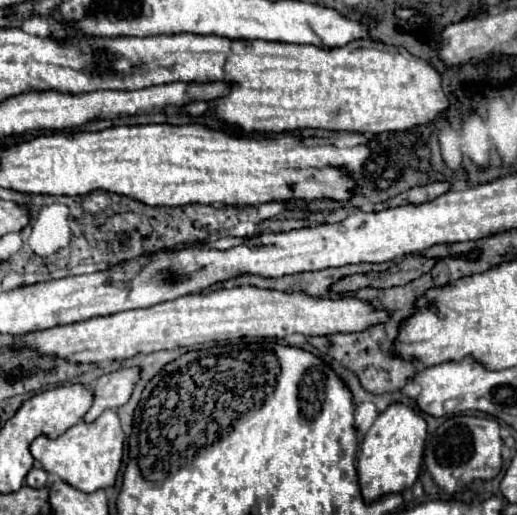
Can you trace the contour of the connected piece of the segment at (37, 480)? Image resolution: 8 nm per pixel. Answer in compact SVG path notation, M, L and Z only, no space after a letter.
M33 467L33 469L27 473L25 483L27 483L29 487L41 489L41 487L47 487L47 479L49 479L49 473L47 473L43 467Z

